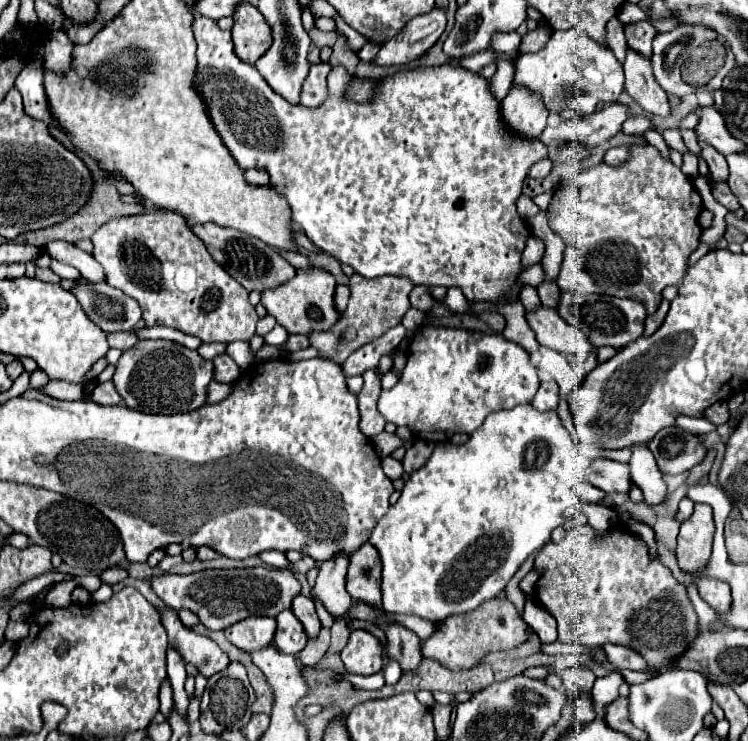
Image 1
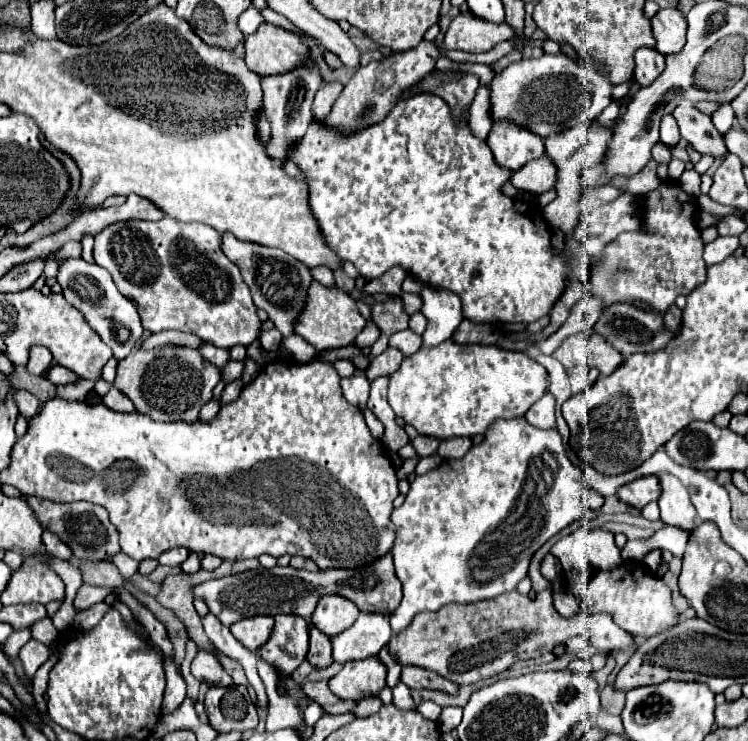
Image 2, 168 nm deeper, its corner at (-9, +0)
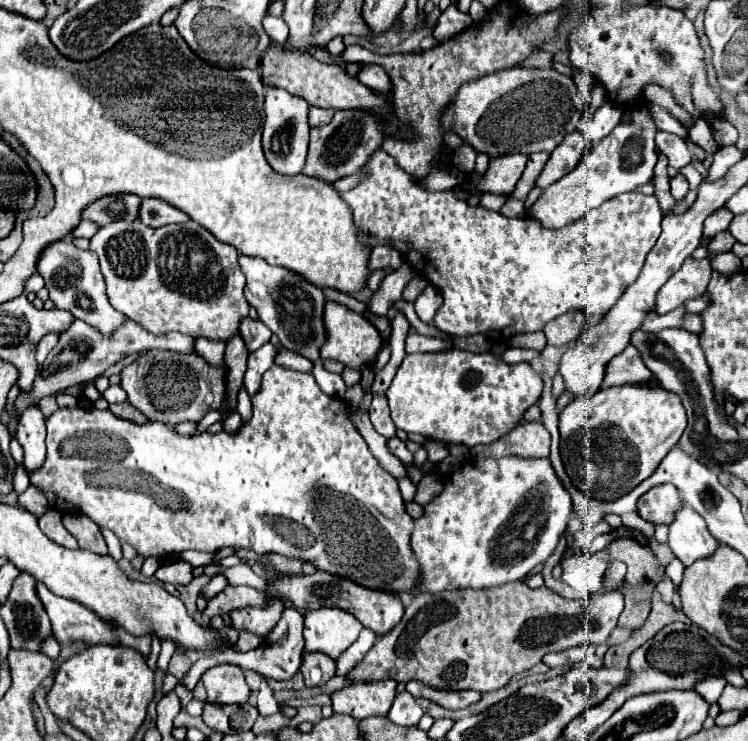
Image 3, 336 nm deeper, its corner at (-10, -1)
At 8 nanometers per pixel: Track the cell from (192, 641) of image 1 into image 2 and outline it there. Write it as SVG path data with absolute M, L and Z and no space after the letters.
M197 652L193 664L191 664L191 674L199 678L201 682L215 684L215 686L231 686L233 678L223 670L219 660L211 652Z

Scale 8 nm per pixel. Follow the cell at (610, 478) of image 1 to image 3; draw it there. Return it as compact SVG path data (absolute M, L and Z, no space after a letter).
M660 485L638 499L638 513L652 525L670 525L682 509L682 499L674 485Z

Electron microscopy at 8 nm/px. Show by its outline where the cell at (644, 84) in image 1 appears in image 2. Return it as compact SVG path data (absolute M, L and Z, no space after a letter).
M665 114L661 120L661 142L675 146L679 142L679 138L681 138L681 134L679 134L677 120L671 114Z

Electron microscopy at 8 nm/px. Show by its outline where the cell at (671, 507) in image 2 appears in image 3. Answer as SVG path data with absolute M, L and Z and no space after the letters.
M688 505L678 511L674 525L670 525L668 545L684 567L690 567L698 559L710 557L718 549L718 541L706 529L702 517L688 509Z

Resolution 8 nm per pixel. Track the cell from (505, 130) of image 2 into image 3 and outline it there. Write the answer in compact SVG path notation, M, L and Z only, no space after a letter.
M506 155L492 159L478 189L494 195L512 195L518 179L524 173L526 161L526 155Z

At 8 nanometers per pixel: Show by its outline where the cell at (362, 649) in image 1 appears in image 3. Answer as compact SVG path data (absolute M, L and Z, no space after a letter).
M376 681L368 685L348 685L332 693L334 713L350 715L354 719L384 717L396 697L396 681Z

